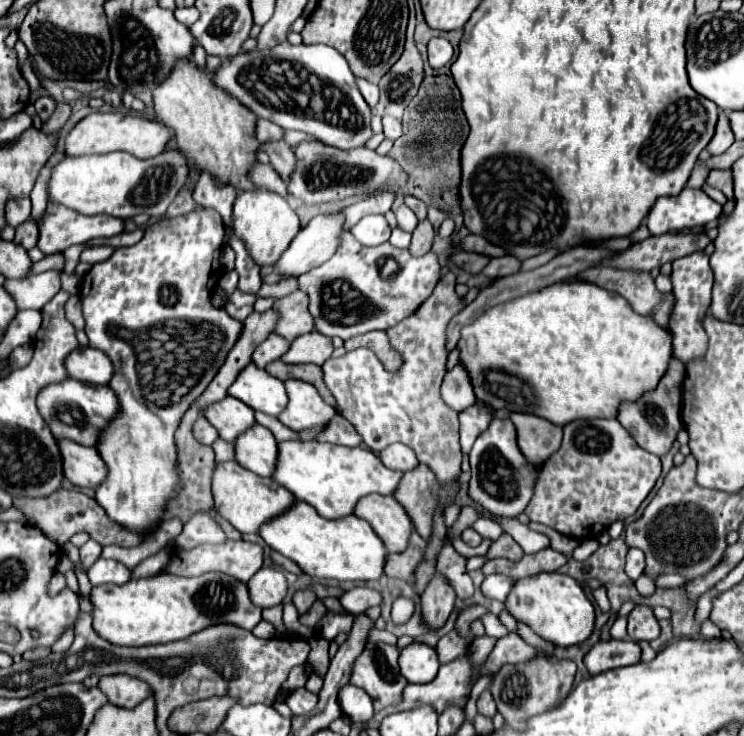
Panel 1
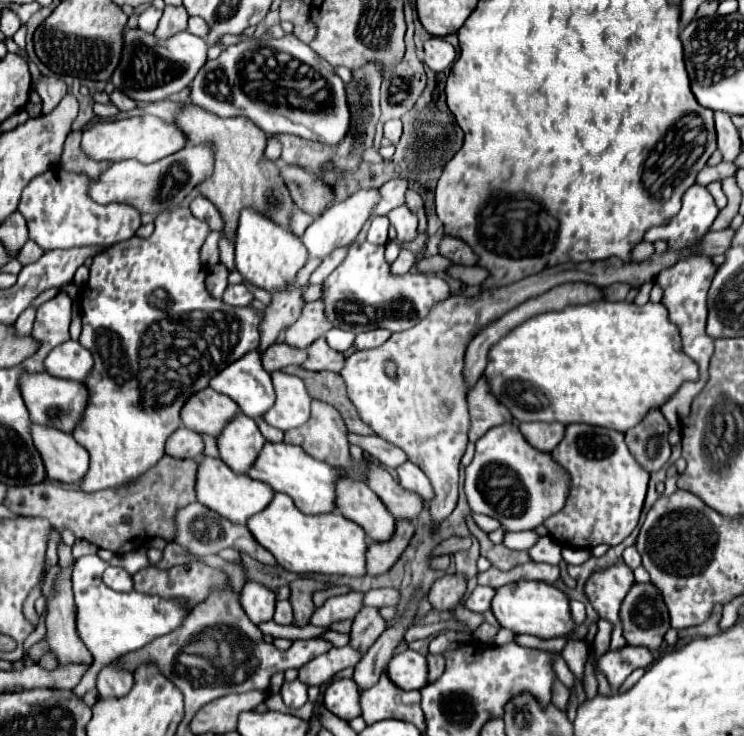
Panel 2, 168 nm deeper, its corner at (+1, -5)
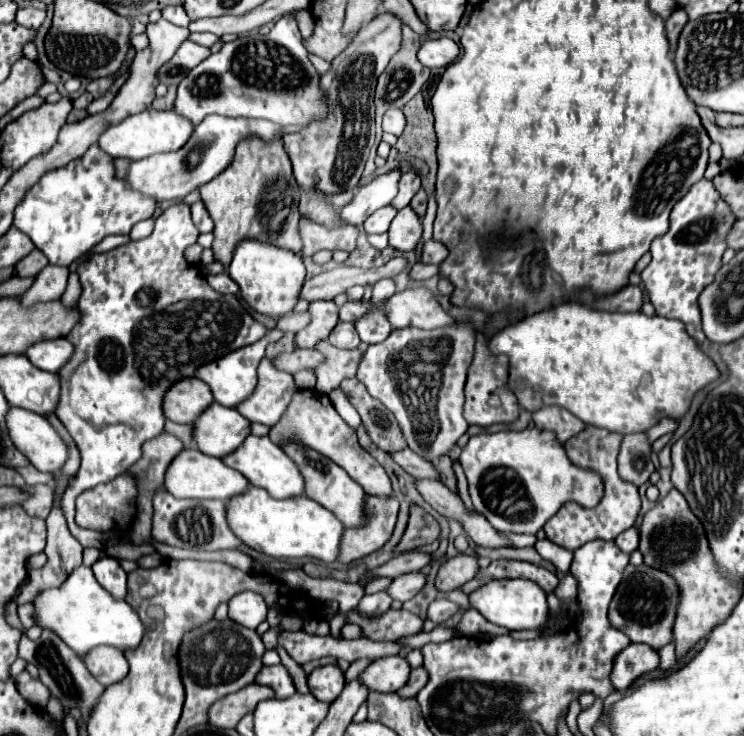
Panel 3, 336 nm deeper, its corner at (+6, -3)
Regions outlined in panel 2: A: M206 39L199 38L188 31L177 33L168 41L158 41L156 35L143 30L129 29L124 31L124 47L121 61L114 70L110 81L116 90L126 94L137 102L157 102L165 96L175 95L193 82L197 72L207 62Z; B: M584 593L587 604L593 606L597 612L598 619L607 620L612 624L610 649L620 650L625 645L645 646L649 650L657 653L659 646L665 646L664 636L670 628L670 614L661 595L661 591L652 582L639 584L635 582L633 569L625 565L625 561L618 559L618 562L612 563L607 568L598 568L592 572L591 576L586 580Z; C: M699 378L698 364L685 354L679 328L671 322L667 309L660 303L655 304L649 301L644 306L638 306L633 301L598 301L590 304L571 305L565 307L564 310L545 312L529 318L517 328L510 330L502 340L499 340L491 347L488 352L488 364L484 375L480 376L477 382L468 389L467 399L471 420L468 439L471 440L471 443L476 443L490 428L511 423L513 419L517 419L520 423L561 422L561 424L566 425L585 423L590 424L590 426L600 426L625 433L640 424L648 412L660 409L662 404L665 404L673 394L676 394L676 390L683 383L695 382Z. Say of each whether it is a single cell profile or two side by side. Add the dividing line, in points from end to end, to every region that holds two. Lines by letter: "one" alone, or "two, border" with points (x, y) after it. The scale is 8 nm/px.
A: one
B: two, border (634, 581), (624, 595), (618, 611), (622, 636), (628, 644)
C: two, border (484, 374), (490, 391), (507, 408), (513, 418)

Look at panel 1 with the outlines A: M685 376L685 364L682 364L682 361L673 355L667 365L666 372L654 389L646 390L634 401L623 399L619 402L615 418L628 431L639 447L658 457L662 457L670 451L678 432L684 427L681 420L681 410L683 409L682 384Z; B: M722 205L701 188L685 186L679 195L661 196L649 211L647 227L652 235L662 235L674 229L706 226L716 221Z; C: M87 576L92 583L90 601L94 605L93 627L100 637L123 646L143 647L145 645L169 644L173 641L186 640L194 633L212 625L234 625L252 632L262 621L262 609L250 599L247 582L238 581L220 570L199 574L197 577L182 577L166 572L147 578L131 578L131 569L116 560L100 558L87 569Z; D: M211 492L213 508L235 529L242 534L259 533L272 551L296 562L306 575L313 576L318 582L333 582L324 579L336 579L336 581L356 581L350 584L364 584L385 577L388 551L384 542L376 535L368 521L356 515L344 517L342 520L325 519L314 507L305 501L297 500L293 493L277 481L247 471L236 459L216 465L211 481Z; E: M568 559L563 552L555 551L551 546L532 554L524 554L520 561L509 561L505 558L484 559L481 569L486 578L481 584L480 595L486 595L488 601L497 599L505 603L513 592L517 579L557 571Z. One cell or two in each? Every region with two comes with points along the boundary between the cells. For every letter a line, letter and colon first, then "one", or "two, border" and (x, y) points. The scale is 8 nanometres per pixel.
A: one
B: one
C: two, border (131, 578), (129, 581), (118, 585), (105, 583), (93, 587)
D: two, border (297, 500), (283, 515), (267, 523), (260, 532)
E: two, border (486, 576), (494, 572), (501, 572), (507, 573), (516, 580)

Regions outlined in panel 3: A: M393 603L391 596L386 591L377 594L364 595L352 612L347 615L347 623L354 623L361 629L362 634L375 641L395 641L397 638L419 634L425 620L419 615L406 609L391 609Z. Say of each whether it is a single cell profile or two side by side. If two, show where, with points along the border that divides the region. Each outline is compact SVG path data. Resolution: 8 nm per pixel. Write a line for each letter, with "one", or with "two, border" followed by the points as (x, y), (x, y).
A: two, border (354, 609), (364, 618), (376, 618), (390, 609)

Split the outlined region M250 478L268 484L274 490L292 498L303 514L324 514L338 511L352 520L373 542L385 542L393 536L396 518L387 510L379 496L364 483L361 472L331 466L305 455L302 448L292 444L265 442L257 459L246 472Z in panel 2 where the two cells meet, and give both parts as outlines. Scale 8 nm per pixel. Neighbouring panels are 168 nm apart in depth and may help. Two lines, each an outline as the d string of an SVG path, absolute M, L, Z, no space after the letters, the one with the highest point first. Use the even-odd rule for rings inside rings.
M265 442L261 447L257 459L246 472L250 478L260 480L268 484L274 490L287 494L292 498L298 510L303 514L324 514L335 511L335 486L340 478L350 478L364 481L361 472L345 469L339 466L331 466L326 462L314 460L313 457L305 455L302 448L292 444Z
M346 477L338 480L335 511L361 526L369 541L385 542L393 536L396 518L364 481Z

